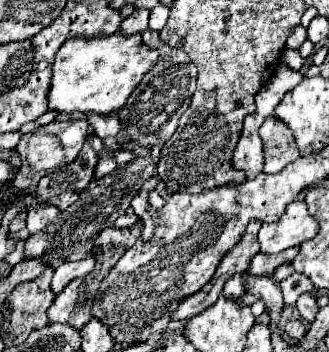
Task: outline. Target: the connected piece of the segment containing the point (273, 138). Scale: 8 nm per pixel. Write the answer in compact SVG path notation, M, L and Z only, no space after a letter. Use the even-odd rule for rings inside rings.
M268 116L260 126L260 138L264 142L264 166L266 172L280 172L286 164L294 162L300 154L296 150L296 142L292 130L280 122L276 116Z

